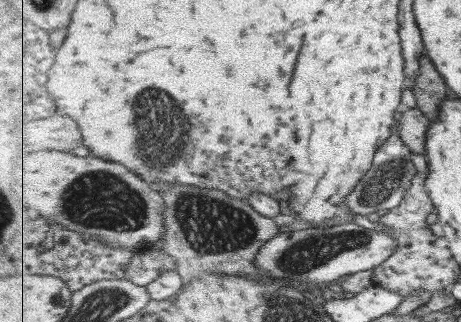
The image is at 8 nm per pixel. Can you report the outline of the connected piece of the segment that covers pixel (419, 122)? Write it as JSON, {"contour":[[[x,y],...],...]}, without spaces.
{"contour":[[[419,106],[410,108],[399,113],[400,119],[400,138],[415,153],[428,155],[426,150],[426,137],[428,129],[432,125],[432,120]]]}

